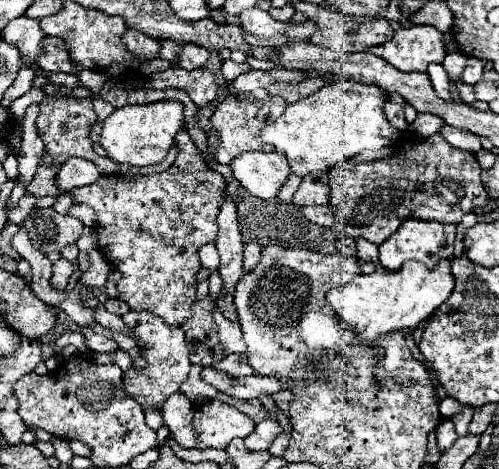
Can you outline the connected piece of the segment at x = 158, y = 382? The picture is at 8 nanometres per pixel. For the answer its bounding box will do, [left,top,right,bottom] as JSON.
[122,310,190,410]

